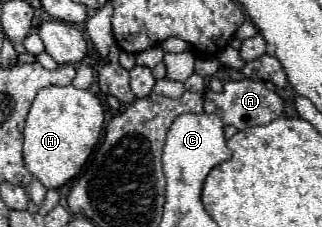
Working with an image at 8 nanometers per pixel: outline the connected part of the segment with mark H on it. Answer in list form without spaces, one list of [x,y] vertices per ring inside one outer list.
[[[47,86],[35,96],[25,120],[23,158],[27,170],[45,186],[59,188],[79,174],[103,130],[105,114],[89,90],[75,86]]]

